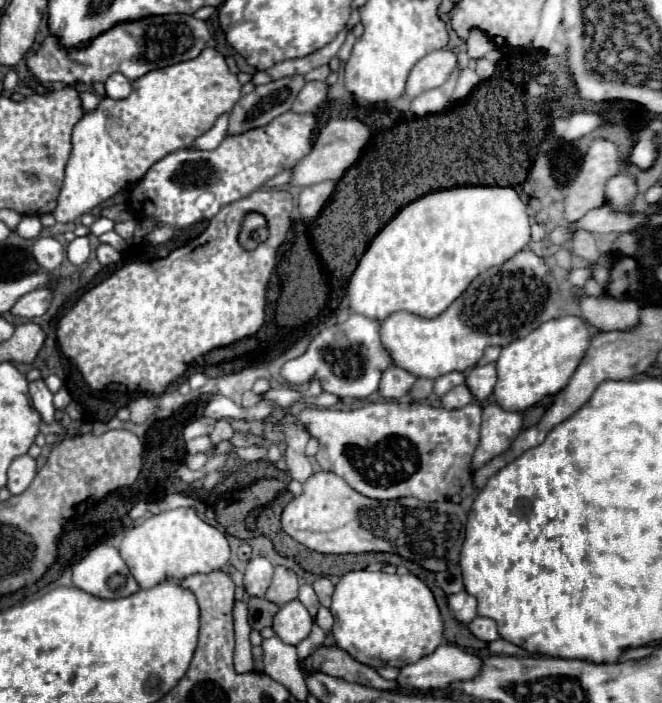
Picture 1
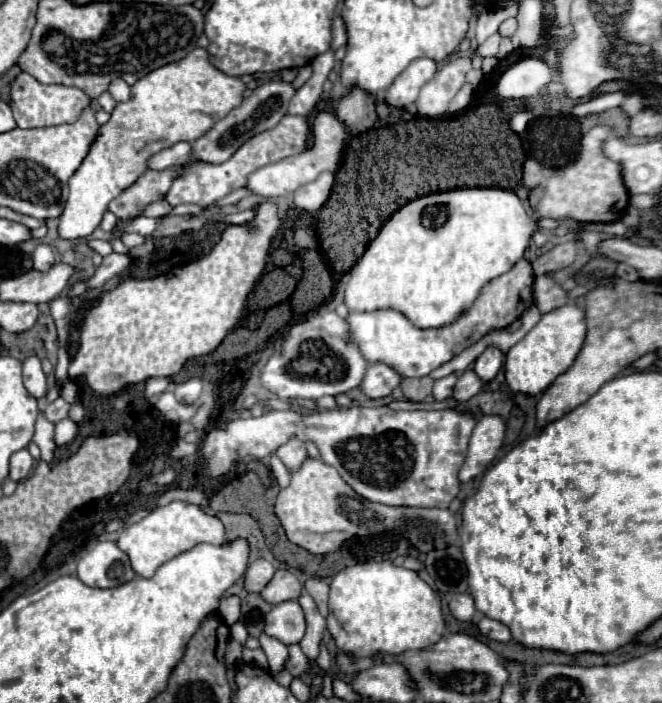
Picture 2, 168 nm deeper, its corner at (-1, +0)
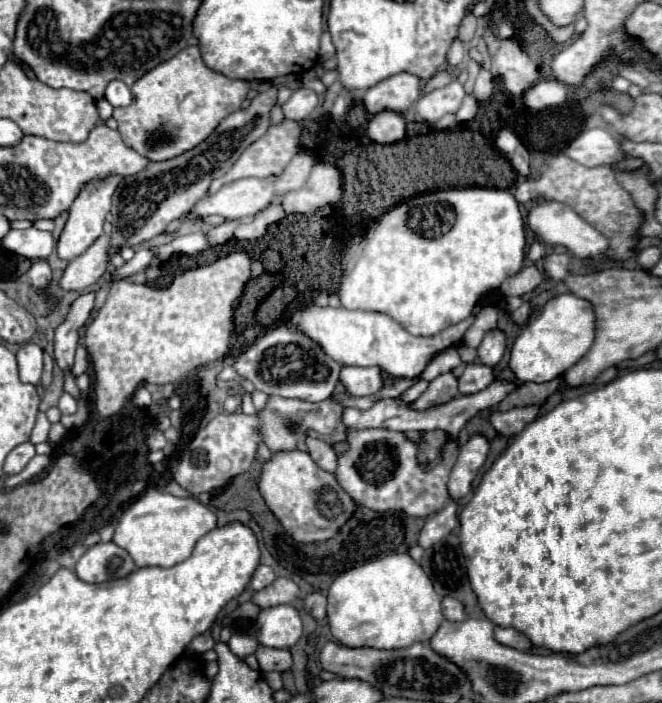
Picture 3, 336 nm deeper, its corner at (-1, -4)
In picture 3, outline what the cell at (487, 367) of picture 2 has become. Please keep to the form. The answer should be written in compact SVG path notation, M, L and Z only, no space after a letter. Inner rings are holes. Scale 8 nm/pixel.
M492 329L486 333L486 337L482 339L482 343L478 347L478 359L480 359L480 363L494 367L500 363L504 351L506 351L504 333L500 329Z

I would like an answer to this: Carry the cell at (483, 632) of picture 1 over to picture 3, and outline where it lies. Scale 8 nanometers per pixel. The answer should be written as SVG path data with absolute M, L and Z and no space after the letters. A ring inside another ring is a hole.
M496 627L494 629L494 637L496 637L498 643L514 647L518 651L530 651L530 647L532 647L530 639L524 633L512 629L512 627Z

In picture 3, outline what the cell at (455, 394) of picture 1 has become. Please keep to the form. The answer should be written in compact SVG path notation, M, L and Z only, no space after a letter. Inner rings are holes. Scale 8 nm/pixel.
M468 363L464 373L460 375L460 393L472 395L482 389L486 389L494 381L494 367L482 365L482 363Z

